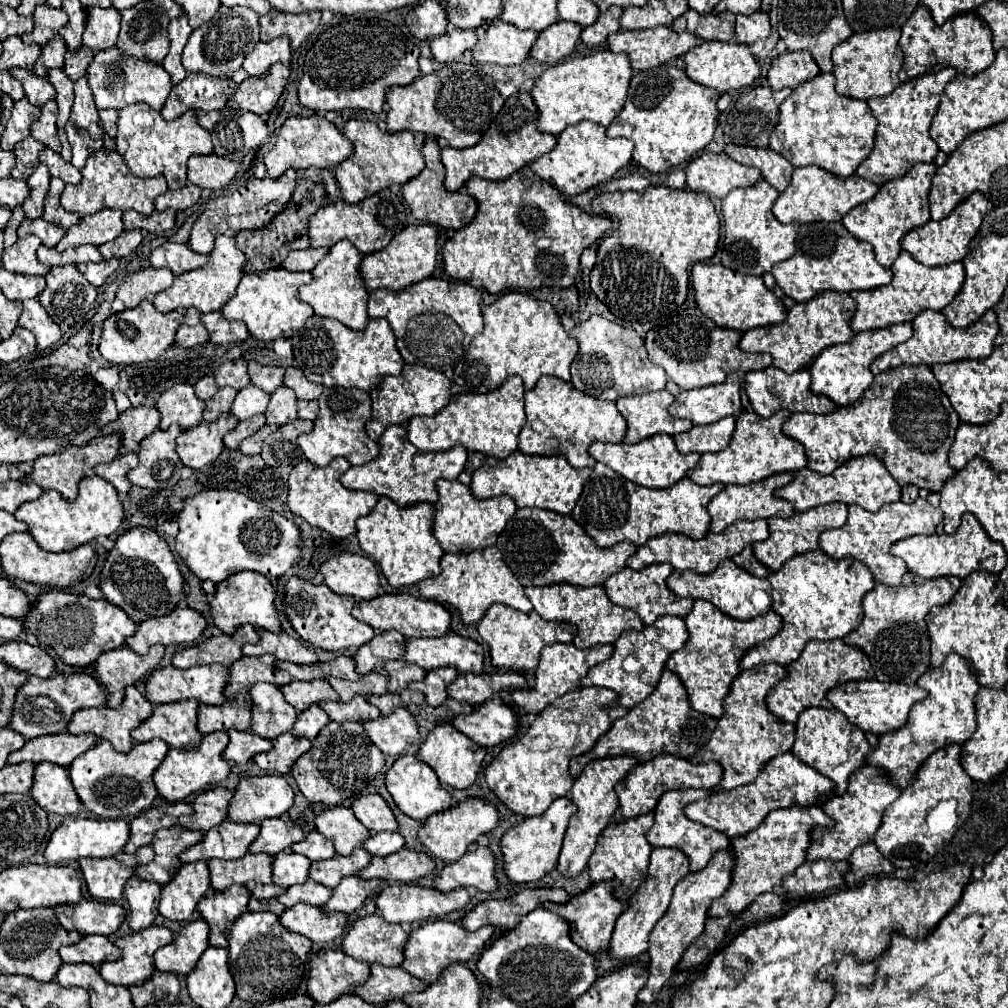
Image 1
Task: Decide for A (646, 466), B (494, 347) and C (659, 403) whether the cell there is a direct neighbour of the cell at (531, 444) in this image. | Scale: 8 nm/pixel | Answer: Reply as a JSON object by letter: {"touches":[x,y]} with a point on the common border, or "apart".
{"A":{"touches":[599,441]},"B":{"touches":[548,375]},"C":{"touches":[623,419]}}

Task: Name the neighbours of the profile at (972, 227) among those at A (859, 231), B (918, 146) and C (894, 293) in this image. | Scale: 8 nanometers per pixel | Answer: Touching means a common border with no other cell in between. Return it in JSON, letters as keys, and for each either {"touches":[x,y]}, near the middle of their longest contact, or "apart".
{"A":{"touches":[909,231]},"B":"apart","C":{"touches":[926,265]}}

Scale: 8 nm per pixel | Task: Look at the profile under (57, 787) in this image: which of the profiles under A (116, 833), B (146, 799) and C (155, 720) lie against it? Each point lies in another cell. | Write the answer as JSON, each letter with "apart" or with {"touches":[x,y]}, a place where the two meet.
{"A":{"touches":[71,816]},"B":{"touches":[74,789]},"C":"apart"}

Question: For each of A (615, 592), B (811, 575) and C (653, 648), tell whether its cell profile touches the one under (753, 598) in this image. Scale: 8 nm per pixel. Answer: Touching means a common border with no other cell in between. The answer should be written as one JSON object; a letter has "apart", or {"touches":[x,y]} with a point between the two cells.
{"A":{"touches":[673,591]},"B":{"touches":[771,592]},"C":"apart"}

